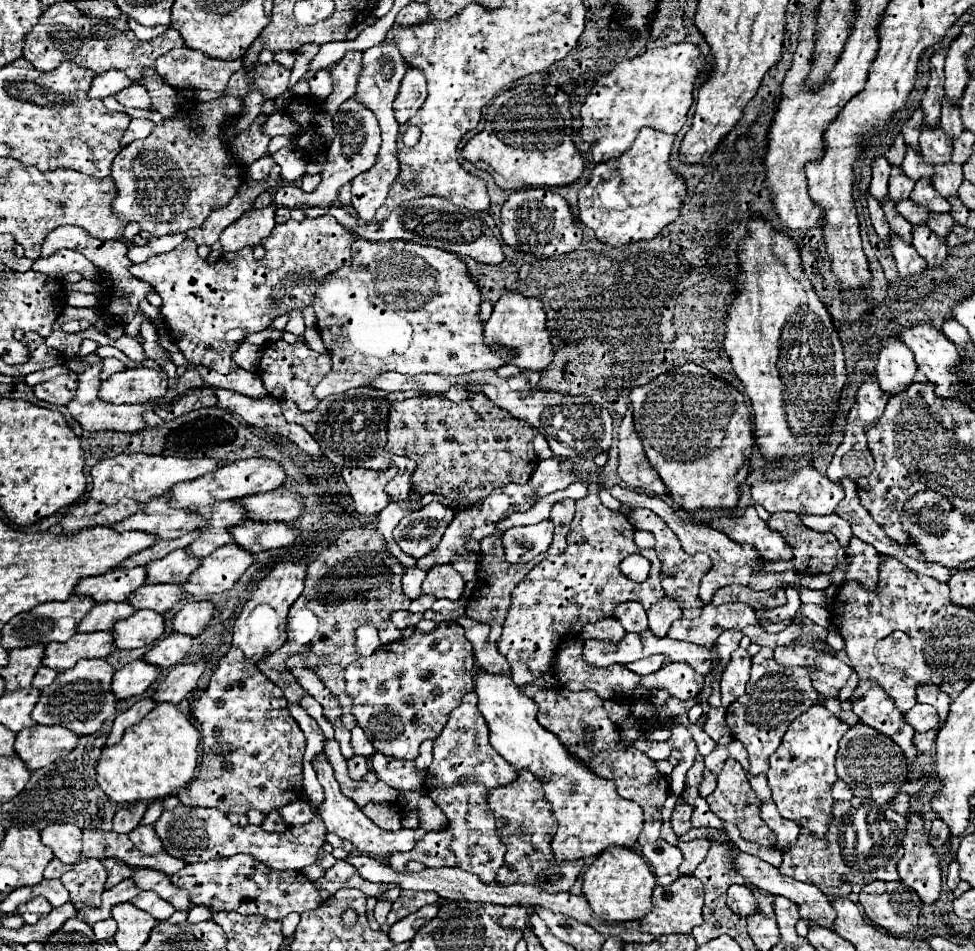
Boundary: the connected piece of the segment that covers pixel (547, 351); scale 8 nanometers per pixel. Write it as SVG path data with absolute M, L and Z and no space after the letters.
M518 292L504 294L494 304L494 312L492 312L490 320L486 322L484 332L486 332L488 340L492 340L492 342L498 340L502 346L516 350L512 364L516 364L518 368L542 372L544 368L548 368L548 364L554 358L554 350L552 350L552 342L550 342L552 338L546 328L546 312L544 312L544 306L538 298L526 298Z

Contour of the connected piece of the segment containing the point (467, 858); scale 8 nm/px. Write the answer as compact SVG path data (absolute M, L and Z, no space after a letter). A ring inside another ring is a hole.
M474 692L466 694L462 698L462 704L456 710L452 710L440 736L434 740L434 760L432 760L430 768L426 770L426 788L424 790L436 802L436 806L440 806L444 810L444 814L448 816L448 826L442 832L426 832L426 836L416 842L414 850L392 854L390 866L394 870L404 870L404 864L408 860L418 860L418 862L424 862L428 868L442 868L442 866L462 868L466 872L476 874L480 878L480 882L492 884L496 880L496 870L504 862L506 846L500 842L494 816L486 808L486 794L492 788L498 788L498 786L512 782L514 778L516 778L516 770L512 770L512 764L506 762L488 742L488 726L486 726L484 718L476 706L476 694Z

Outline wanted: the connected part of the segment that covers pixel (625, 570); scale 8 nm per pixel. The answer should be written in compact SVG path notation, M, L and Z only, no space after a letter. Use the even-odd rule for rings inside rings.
M640 554L629 555L620 562L622 574L638 583L644 582L647 579L650 567L650 562L644 556L640 556Z

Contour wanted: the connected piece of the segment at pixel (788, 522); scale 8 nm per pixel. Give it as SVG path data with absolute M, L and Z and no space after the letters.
M776 512L766 522L770 530L784 536L794 552L794 568L798 574L826 574L844 558L844 548L832 534L806 528L794 512Z

